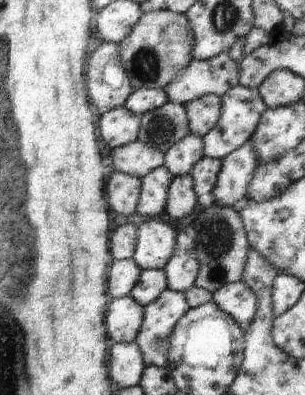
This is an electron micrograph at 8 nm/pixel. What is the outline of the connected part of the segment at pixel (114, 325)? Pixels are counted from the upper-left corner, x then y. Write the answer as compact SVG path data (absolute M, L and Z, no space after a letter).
M131 296L114 299L106 311L106 329L114 341L135 342L143 321L143 307Z

